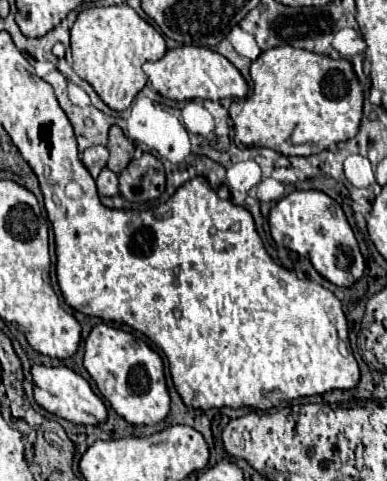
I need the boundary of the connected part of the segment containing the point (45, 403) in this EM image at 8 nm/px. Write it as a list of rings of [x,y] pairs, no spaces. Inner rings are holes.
[[[31,365],[33,377],[33,397],[39,407],[45,411],[67,419],[77,425],[97,425],[107,419],[107,409],[103,401],[93,393],[91,385],[69,367],[47,367],[47,365]]]

